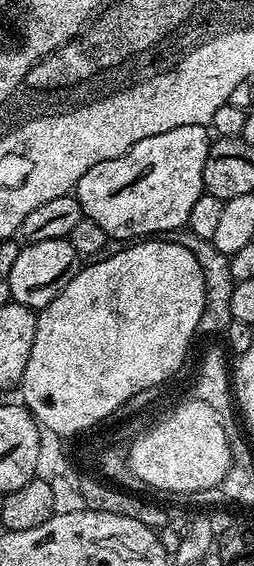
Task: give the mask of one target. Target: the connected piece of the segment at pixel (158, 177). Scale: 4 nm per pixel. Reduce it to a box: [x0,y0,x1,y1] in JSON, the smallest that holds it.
[74,125,210,242]

